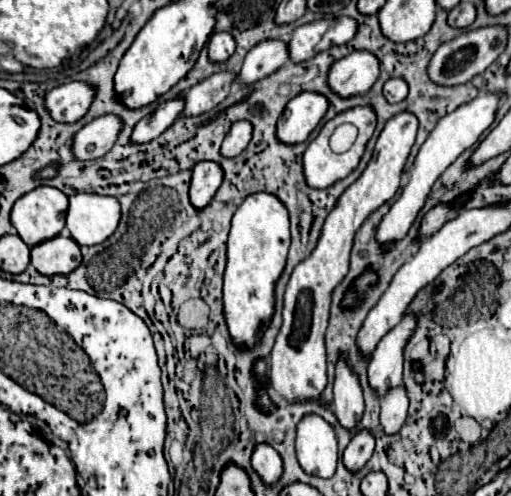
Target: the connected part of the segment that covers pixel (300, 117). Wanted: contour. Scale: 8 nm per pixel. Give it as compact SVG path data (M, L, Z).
M301 92L289 100L277 122L277 138L281 142L305 142L327 114L329 100L319 92Z

